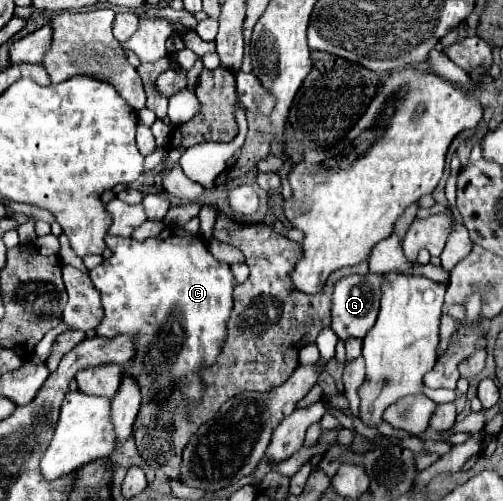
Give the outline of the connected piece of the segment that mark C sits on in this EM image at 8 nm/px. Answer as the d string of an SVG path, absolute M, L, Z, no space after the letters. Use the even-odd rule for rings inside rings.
M171 228L161 230L157 236L147 238L147 258L143 242L133 238L107 236L107 248L113 252L109 260L103 260L97 268L89 272L95 288L101 292L101 302L105 310L103 322L97 326L99 336L115 338L117 334L131 334L137 344L135 360L125 366L125 372L131 374L141 388L143 398L155 398L155 394L167 394L175 382L187 378L187 396L193 402L199 402L203 386L195 374L199 368L211 364L219 356L219 346L227 332L227 318L233 308L233 274L227 264L221 264L211 256L205 242L199 236L189 234L179 228L175 234Z

